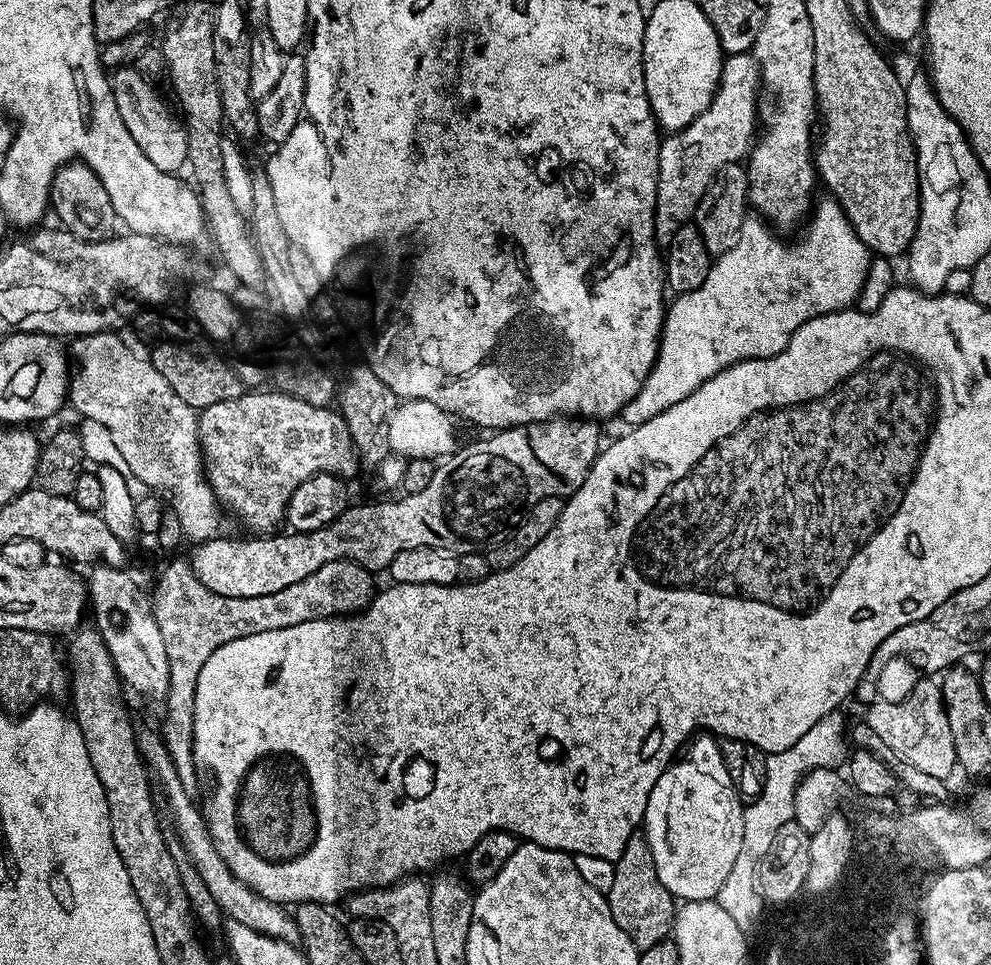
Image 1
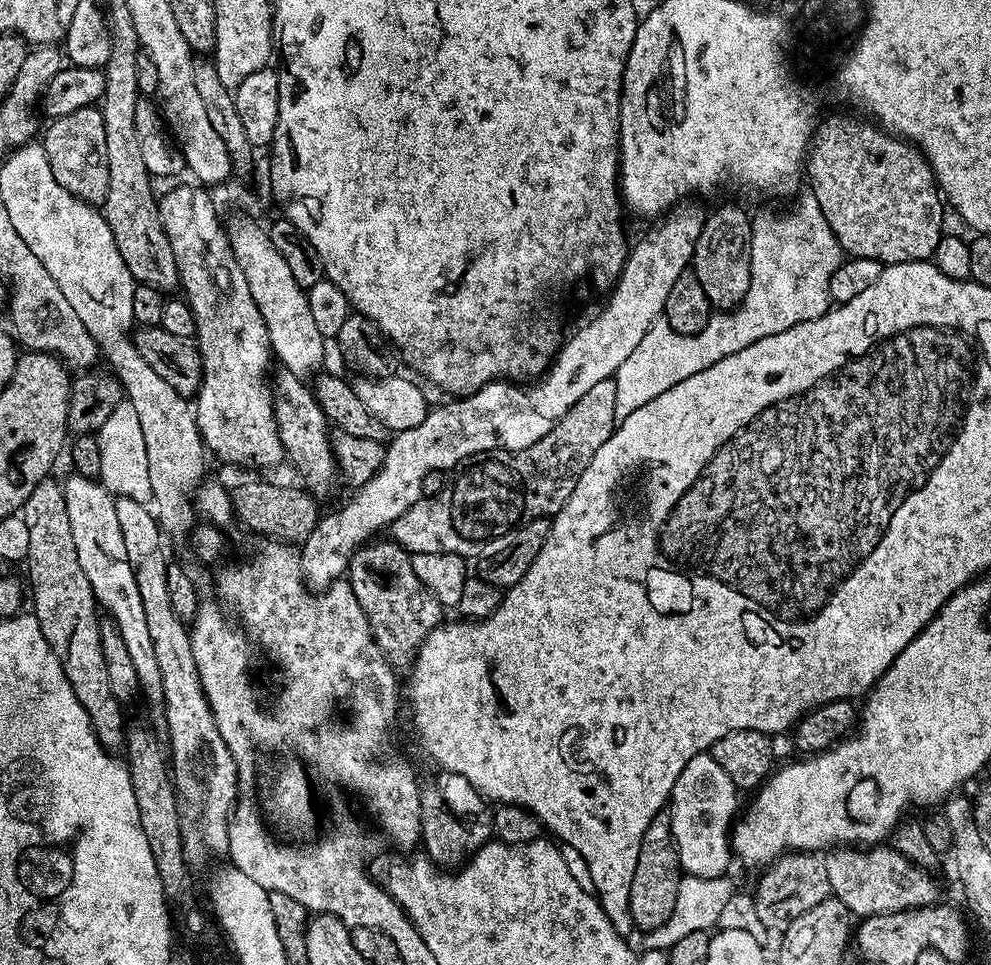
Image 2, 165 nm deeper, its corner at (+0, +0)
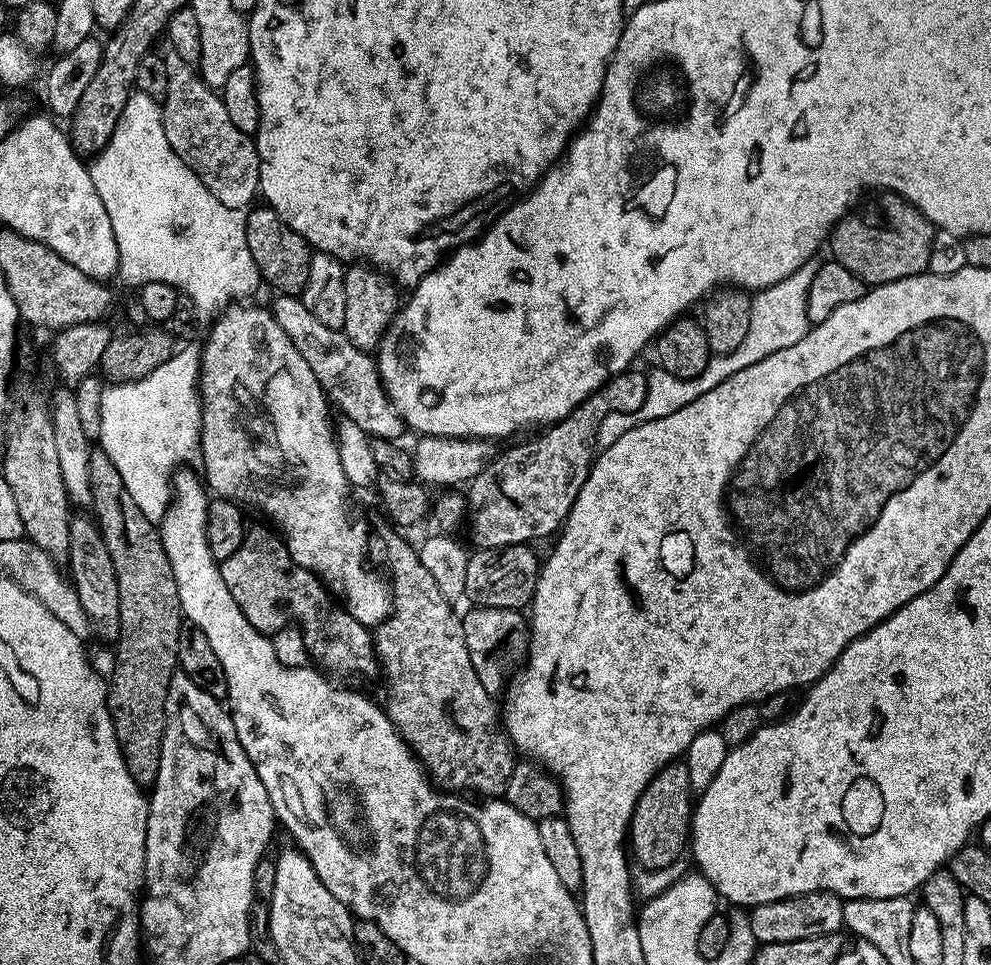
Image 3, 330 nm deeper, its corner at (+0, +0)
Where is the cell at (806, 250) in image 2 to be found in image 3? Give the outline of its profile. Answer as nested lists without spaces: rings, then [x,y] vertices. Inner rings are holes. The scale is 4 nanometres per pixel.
[[[809,262],[798,270],[794,270],[794,274],[790,274],[790,278],[782,278],[782,282],[778,282],[774,286],[759,289],[752,296],[750,330],[746,330],[746,339],[743,340],[742,346],[738,346],[738,350],[730,350],[730,354],[713,355],[708,361],[706,370],[702,370],[702,374],[683,380],[682,378],[674,378],[674,374],[670,374],[662,367],[653,367],[653,372],[647,373],[648,389],[646,394],[635,408],[627,412],[606,414],[606,418],[602,418],[602,426],[598,426],[598,434],[596,435],[597,445],[601,449],[608,448],[614,442],[618,442],[618,438],[622,438],[622,434],[626,434],[626,430],[644,424],[648,420],[666,418],[666,414],[674,414],[674,410],[682,410],[682,406],[690,406],[690,402],[694,402],[694,398],[714,390],[714,386],[726,382],[726,378],[738,374],[738,370],[746,370],[746,366],[754,366],[754,362],[762,362],[762,358],[766,358],[778,350],[786,350],[786,346],[794,346],[794,342],[802,339],[810,327],[806,314],[806,294],[810,294],[810,282],[814,282],[816,269],[817,265]]]

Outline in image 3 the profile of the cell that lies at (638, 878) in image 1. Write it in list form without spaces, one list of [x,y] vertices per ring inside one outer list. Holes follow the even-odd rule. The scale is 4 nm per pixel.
[[[673,762],[653,778],[642,790],[638,802],[634,806],[634,814],[630,825],[630,852],[644,868],[668,868],[680,856],[680,851],[685,851],[690,840],[690,821],[694,807],[694,793],[690,786],[688,767],[683,762]]]

